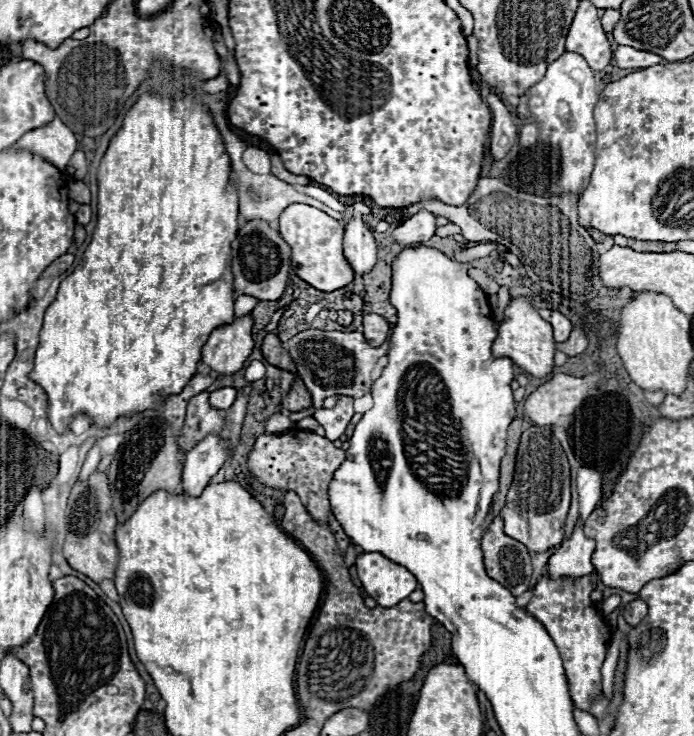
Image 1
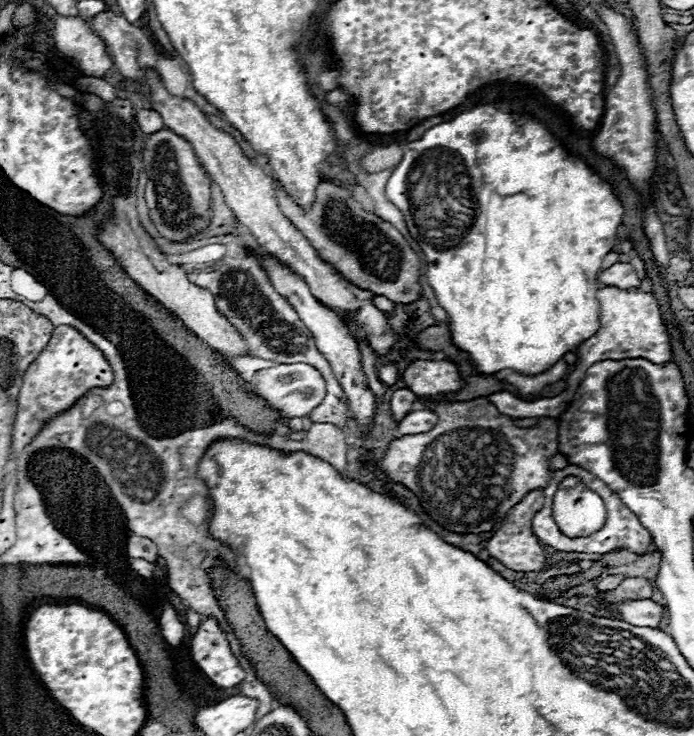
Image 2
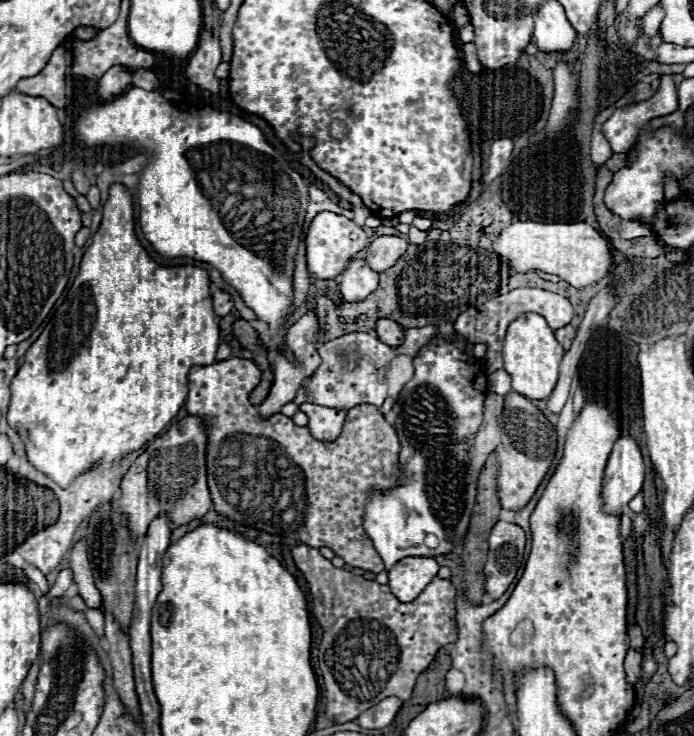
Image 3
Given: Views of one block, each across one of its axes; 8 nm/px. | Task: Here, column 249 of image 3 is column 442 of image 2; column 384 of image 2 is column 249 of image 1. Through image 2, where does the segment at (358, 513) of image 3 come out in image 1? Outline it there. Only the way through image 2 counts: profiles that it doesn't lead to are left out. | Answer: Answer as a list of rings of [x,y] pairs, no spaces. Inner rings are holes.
[[[290,428],[282,434],[258,436],[248,456],[248,470],[264,486],[270,486],[282,492],[296,492],[302,504],[306,506],[308,514],[318,524],[328,524],[328,514],[332,514],[330,502],[328,502],[328,484],[344,460],[346,460],[344,450],[336,448],[328,438],[308,430]],[[268,450],[270,450],[270,456],[268,456]]]

